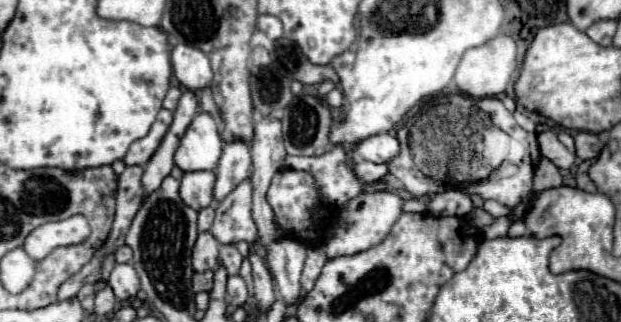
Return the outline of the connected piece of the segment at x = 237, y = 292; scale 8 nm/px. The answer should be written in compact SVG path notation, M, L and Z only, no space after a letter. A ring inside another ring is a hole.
M229 276L227 278L227 304L243 306L249 300L249 292L245 286L245 280L241 276Z

